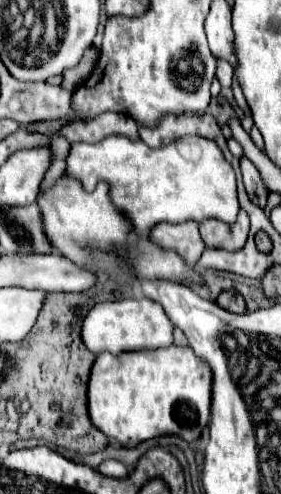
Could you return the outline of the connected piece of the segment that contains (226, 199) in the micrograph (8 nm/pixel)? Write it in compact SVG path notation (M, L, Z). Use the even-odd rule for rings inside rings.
M107 136L99 140L97 144L85 144L85 142L75 142L71 144L69 156L67 156L67 168L65 176L73 176L81 182L83 190L93 190L97 182L107 182L109 184L109 198L115 208L119 208L133 230L139 236L147 236L151 226L157 222L185 222L185 220L195 220L201 222L205 218L219 218L223 222L235 222L237 212L239 212L239 202L237 202L237 186L235 186L235 172L233 166L225 160L223 152L219 146L203 136L185 136L175 140L169 146L163 146L159 150L149 148L145 142L129 140L125 136Z

